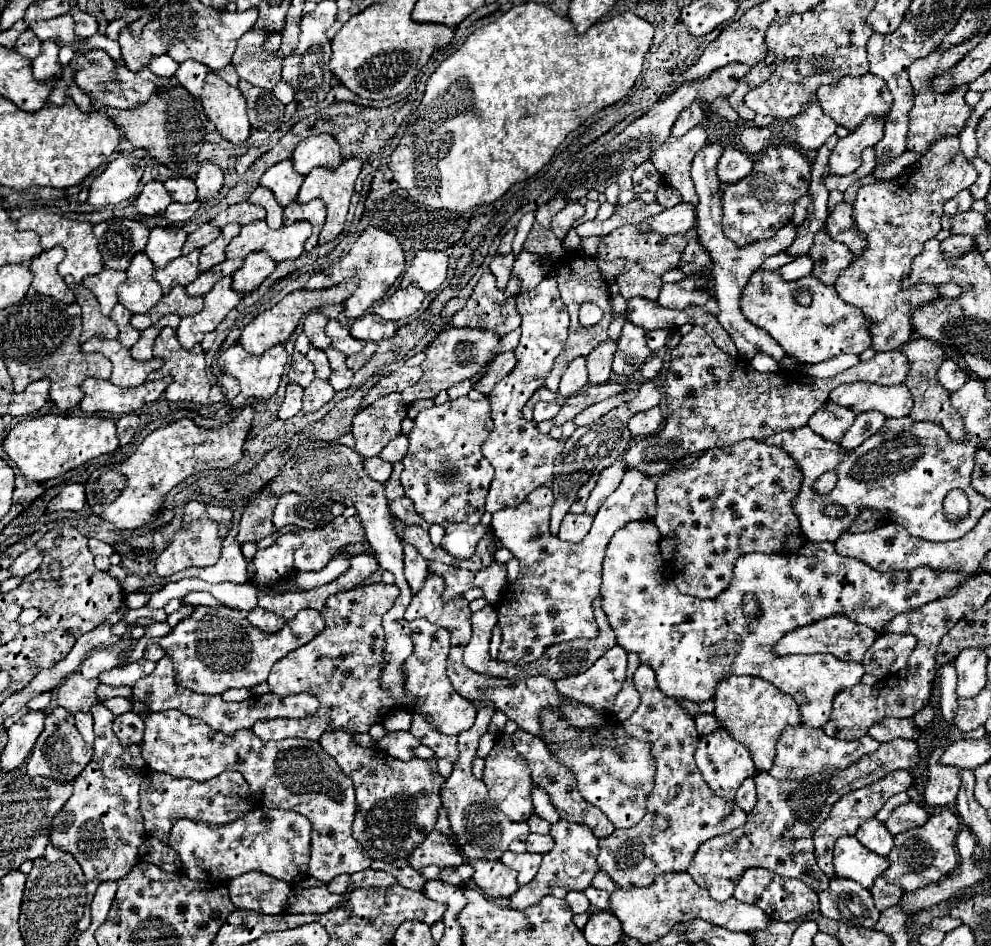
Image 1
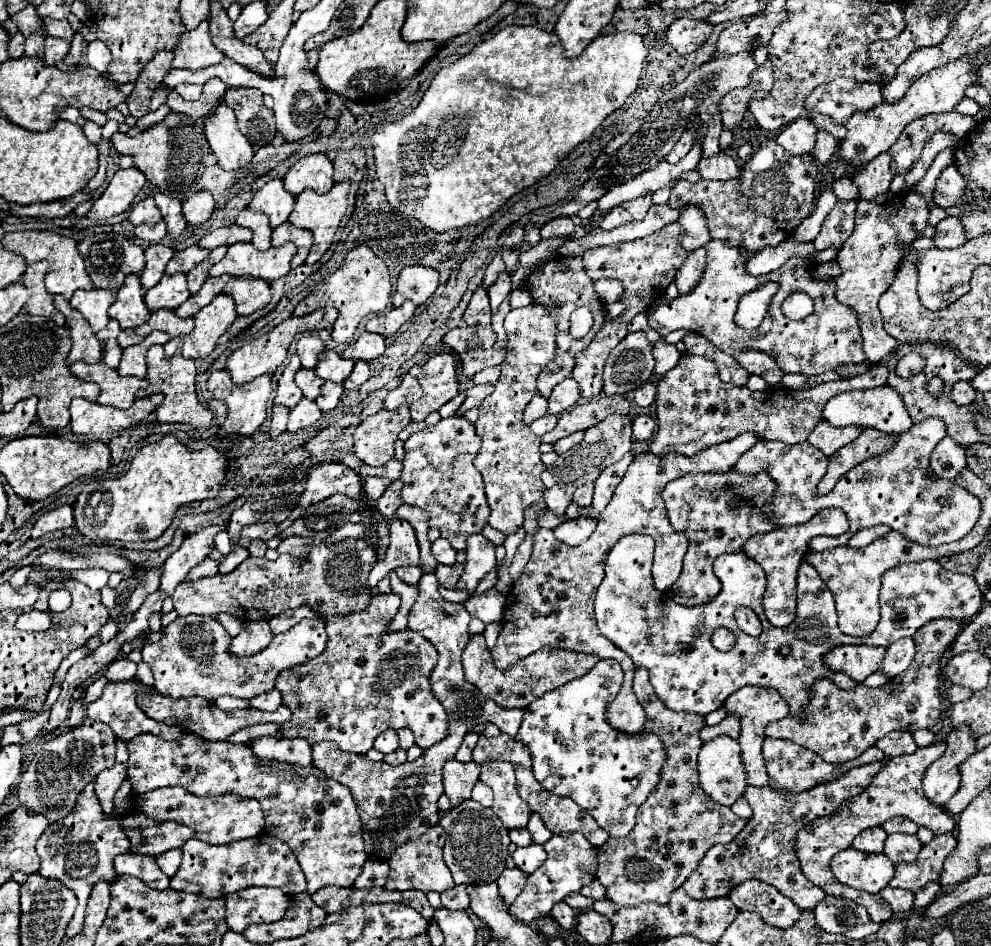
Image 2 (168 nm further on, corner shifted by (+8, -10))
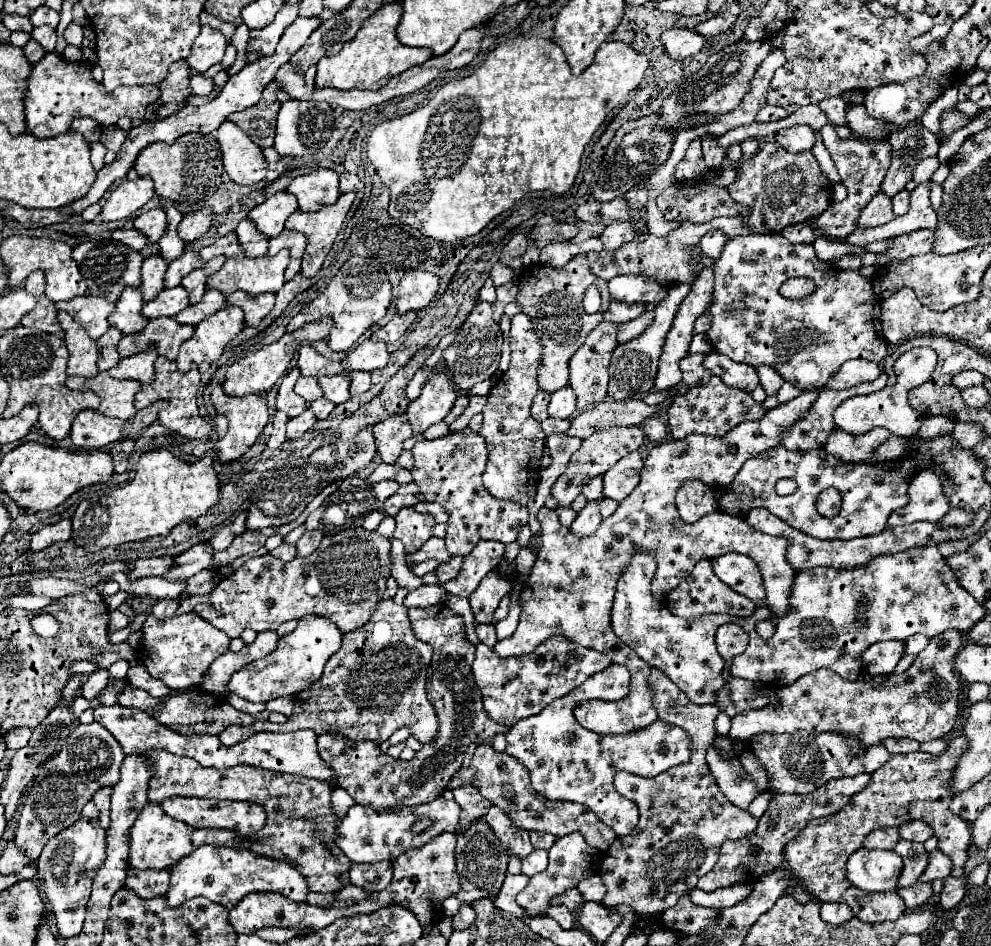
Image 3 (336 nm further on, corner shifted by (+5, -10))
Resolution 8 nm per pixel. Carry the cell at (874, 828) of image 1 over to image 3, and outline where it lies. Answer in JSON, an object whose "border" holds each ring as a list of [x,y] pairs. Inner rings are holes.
{"border":[[[880,828],[876,832],[870,832],[864,838],[862,846],[868,850],[892,850],[898,840],[900,840],[898,828]]]}

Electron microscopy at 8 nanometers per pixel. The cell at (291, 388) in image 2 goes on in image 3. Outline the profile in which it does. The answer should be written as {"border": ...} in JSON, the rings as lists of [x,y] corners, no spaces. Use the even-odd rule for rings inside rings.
{"border":[[[292,368],[282,378],[282,384],[278,388],[278,398],[276,398],[276,408],[278,410],[284,410],[290,418],[300,416],[308,408],[306,400],[294,392],[294,384],[296,384],[298,376],[300,376],[300,368]]]}

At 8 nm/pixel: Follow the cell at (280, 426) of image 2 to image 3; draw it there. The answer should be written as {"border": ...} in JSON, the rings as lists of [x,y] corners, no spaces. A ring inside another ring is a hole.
{"border":[[[276,412],[274,422],[272,422],[272,434],[268,438],[268,448],[276,450],[286,440],[286,422],[288,422],[288,414],[286,412]]]}

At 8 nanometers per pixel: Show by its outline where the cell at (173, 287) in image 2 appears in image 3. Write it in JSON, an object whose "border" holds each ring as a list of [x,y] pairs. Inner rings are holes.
{"border":[[[182,286],[176,288],[164,288],[154,300],[146,302],[142,308],[142,314],[146,318],[156,318],[156,316],[176,316],[180,310],[188,306],[188,294]]]}

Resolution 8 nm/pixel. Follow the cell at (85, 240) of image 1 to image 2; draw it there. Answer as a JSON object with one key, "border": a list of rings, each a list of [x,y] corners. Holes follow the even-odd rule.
{"border":[[[9,232],[3,236],[1,244],[5,250],[23,256],[27,264],[33,264],[39,260],[49,262],[49,272],[45,276],[45,288],[49,294],[61,294],[61,296],[65,296],[65,300],[69,300],[75,290],[93,288],[93,284],[85,272],[85,264],[77,252],[77,242],[67,236],[59,236],[55,232]]]}

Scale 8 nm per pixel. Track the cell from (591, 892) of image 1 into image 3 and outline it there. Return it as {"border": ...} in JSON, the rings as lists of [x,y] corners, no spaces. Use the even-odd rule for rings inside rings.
{"border":[[[572,888],[572,890],[568,890],[568,892],[564,892],[564,894],[556,896],[556,898],[552,898],[552,904],[564,904],[566,908],[574,910],[574,908],[580,908],[584,904],[584,898],[578,894],[576,888]]]}

